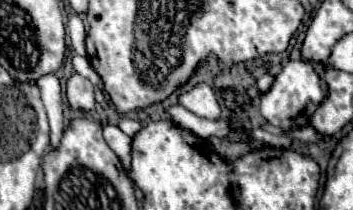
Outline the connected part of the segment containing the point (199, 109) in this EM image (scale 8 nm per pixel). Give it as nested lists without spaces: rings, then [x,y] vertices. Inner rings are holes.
[[[198,84],[194,90],[180,96],[180,104],[200,118],[220,118],[220,104],[214,90],[208,84]]]

